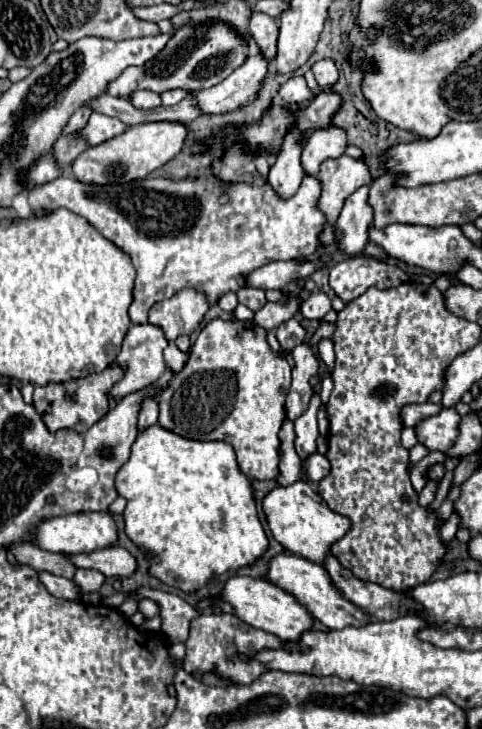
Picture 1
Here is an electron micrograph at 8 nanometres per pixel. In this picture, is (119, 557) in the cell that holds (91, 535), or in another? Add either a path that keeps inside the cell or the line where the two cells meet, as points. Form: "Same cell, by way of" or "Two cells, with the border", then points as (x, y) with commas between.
Two cells, with the border (69, 555), (89, 554), (90, 552), (95, 552), (97, 549), (104, 549), (109, 548), (113, 545), (117, 545)

